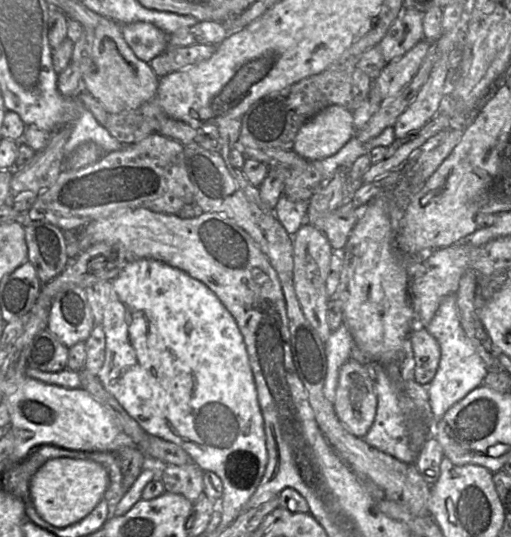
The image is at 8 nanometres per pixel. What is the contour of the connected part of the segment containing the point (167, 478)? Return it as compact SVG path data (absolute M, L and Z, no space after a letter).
M194 462L182 466L167 464L160 479L166 492L183 495L195 503L203 495L203 472Z

